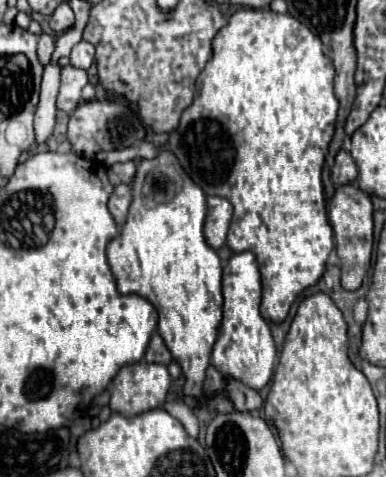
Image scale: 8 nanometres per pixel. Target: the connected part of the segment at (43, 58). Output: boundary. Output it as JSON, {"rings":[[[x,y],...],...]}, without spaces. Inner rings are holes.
{"rings":[[[40,34],[40,44],[38,44],[38,58],[42,64],[50,62],[50,56],[54,52],[54,38],[50,34]]]}

